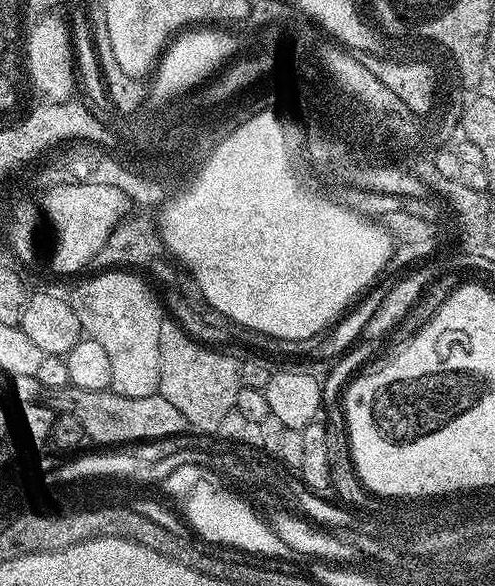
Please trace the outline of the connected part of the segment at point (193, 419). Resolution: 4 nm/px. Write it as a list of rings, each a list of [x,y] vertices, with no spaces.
[[[167,319],[159,325],[163,343],[162,383],[159,393],[185,415],[188,426],[193,430],[211,433],[227,415],[235,409],[235,400],[241,384],[240,362],[227,353],[214,353],[214,348],[196,341],[174,320]]]

